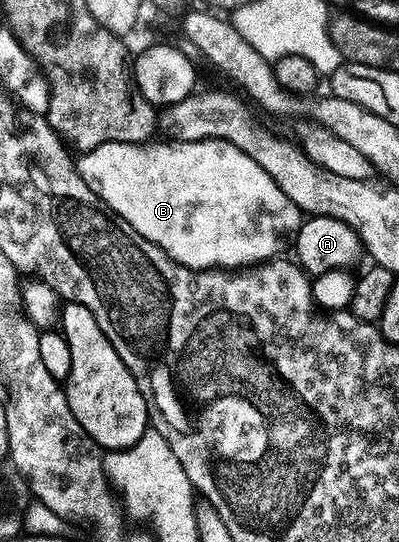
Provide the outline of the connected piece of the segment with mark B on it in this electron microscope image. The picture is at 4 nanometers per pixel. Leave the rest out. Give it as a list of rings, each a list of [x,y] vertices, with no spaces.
[[[204,138],[198,142],[157,141],[152,141],[150,144],[142,144],[140,142],[108,142],[107,144],[99,144],[94,150],[84,151],[80,155],[81,158],[78,157],[76,159],[75,165],[78,172],[83,176],[87,188],[91,188],[91,192],[101,195],[105,205],[110,210],[114,210],[123,220],[127,220],[127,224],[131,224],[131,228],[135,228],[135,232],[139,232],[139,236],[143,236],[155,243],[159,248],[163,248],[163,252],[170,254],[179,264],[183,264],[192,270],[244,268],[274,257],[280,251],[277,249],[280,248],[281,241],[288,234],[290,237],[296,231],[299,225],[299,211],[293,205],[293,201],[281,191],[279,184],[275,184],[275,180],[271,176],[267,176],[267,172],[263,172],[263,168],[259,168],[259,164],[255,164],[255,160],[251,160],[251,156],[247,156],[247,152],[235,148],[235,144],[224,142],[218,138]]]

